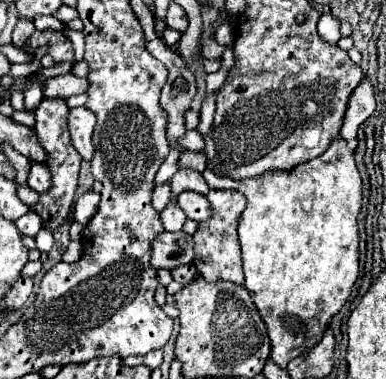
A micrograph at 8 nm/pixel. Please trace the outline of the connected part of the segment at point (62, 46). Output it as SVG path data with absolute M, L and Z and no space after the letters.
M36 30L24 44L24 52L30 52L30 54L36 54L38 48L46 46L48 48L48 56L54 58L56 64L70 64L74 66L76 60L74 60L74 48L70 44L70 40L58 32L58 30Z

